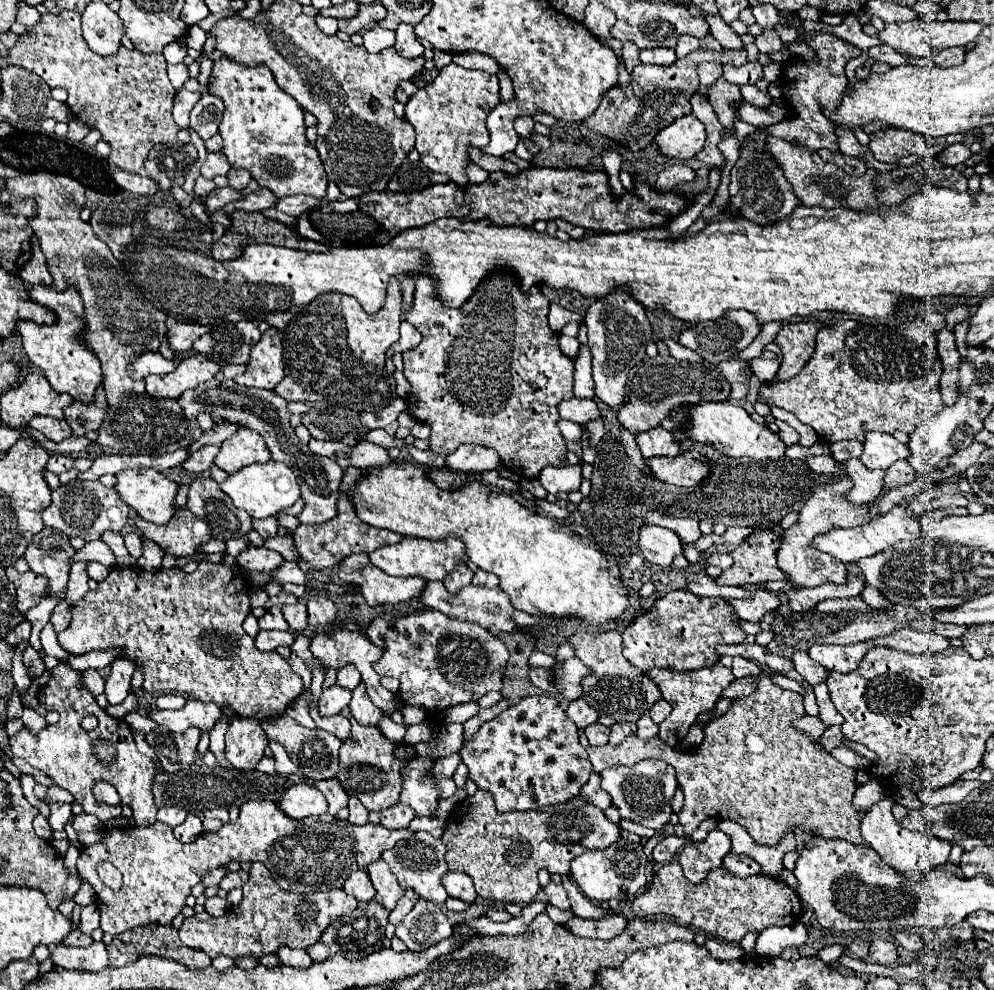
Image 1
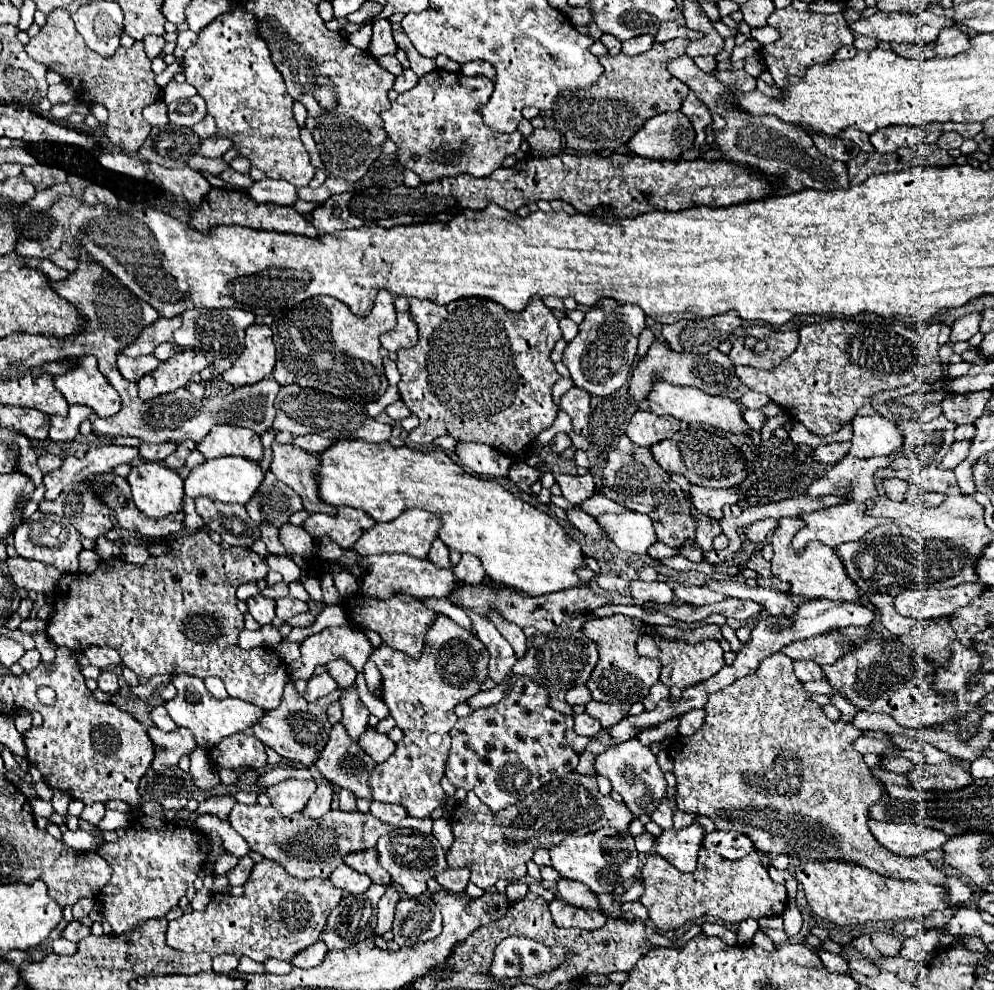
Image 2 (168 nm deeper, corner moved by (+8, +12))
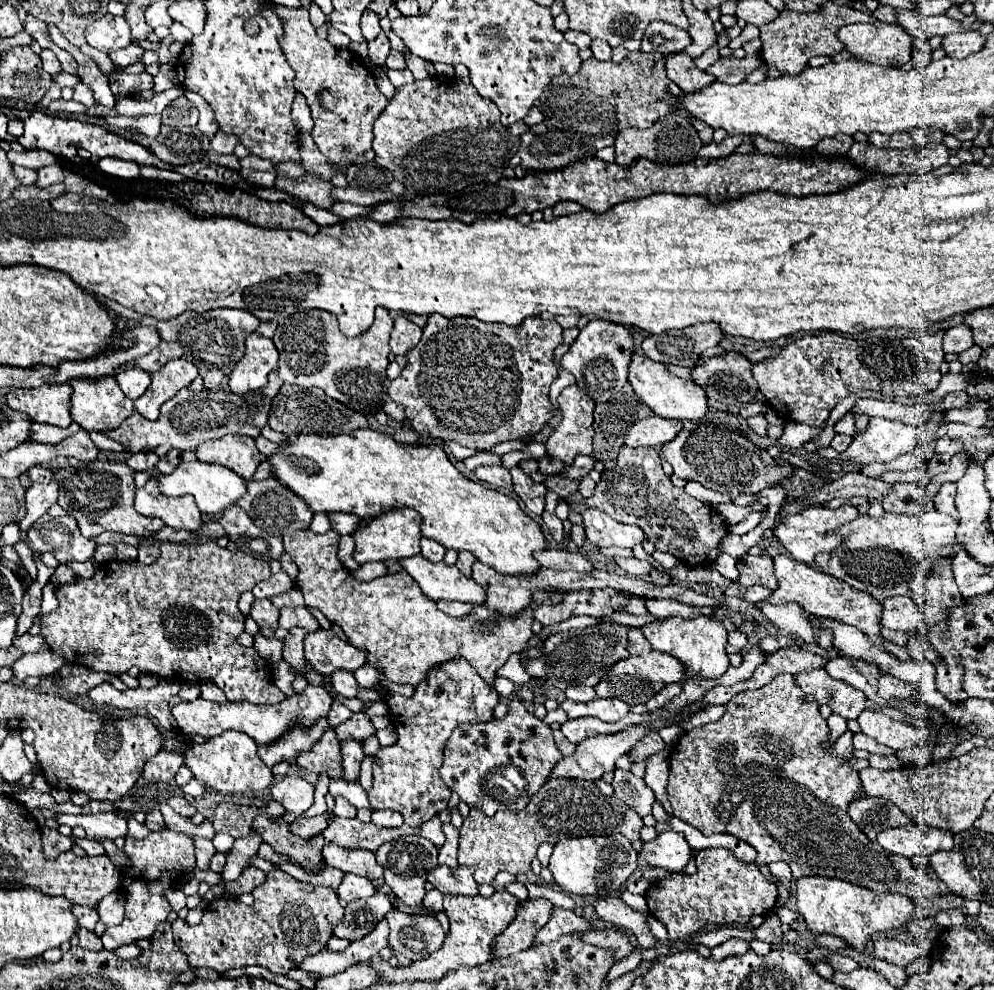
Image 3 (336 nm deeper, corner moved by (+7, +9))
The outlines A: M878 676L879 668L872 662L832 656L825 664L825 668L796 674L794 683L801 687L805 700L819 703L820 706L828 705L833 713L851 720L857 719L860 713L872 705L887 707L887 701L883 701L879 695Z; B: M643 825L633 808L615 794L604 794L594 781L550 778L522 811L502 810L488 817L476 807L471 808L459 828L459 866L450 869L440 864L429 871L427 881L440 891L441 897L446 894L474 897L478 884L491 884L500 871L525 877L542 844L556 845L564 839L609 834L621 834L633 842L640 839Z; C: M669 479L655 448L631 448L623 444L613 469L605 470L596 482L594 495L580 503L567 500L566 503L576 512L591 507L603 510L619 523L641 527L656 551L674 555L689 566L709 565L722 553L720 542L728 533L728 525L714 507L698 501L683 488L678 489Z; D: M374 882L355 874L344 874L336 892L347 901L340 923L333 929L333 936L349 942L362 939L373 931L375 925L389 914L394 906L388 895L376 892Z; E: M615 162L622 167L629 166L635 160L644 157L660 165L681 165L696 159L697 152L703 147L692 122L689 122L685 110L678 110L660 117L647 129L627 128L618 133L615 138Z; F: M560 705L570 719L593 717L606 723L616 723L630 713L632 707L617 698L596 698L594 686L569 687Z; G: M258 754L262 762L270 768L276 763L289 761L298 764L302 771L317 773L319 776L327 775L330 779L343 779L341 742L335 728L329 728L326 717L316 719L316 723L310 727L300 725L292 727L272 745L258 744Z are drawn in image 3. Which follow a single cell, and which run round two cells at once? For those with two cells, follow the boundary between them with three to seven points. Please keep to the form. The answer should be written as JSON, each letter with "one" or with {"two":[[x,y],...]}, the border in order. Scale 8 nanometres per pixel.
{"A":{"two":[[825,668],[824,670],[834,678],[844,680],[858,689],[871,705]]},"B":{"two":[[459,866],[469,866],[473,870],[473,878],[477,884]]},"C":"one","D":{"two":[[375,891],[370,896],[353,899],[348,902]]},"E":"one","F":{"two":[[565,698],[576,702],[586,702],[595,698]]},"G":{"two":[[330,728],[308,750],[302,752],[295,761]]}}

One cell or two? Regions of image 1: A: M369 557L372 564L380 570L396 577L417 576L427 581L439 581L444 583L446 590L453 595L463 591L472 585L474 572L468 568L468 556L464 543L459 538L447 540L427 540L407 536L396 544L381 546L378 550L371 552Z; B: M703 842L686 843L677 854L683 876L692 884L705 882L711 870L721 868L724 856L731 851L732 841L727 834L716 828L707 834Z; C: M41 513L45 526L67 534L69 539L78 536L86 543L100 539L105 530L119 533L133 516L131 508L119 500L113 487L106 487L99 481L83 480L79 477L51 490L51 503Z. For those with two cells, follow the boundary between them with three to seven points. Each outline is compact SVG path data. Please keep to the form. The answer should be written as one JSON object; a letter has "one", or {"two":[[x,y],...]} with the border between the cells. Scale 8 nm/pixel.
{"A":{"two":[[465,564],[460,563],[443,581]]},"B":"one","C":"one"}

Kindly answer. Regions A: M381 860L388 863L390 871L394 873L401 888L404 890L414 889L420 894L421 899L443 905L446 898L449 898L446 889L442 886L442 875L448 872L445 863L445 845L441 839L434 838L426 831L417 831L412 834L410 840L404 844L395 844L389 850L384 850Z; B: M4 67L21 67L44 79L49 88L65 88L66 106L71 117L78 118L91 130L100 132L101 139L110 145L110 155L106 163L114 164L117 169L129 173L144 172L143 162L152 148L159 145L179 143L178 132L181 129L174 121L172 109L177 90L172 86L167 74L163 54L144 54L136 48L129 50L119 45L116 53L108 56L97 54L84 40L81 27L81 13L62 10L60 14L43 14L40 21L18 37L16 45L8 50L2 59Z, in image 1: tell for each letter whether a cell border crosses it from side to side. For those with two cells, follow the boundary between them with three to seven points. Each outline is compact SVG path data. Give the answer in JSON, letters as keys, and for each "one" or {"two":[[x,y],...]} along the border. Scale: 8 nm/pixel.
{"A":"one","B":"one"}

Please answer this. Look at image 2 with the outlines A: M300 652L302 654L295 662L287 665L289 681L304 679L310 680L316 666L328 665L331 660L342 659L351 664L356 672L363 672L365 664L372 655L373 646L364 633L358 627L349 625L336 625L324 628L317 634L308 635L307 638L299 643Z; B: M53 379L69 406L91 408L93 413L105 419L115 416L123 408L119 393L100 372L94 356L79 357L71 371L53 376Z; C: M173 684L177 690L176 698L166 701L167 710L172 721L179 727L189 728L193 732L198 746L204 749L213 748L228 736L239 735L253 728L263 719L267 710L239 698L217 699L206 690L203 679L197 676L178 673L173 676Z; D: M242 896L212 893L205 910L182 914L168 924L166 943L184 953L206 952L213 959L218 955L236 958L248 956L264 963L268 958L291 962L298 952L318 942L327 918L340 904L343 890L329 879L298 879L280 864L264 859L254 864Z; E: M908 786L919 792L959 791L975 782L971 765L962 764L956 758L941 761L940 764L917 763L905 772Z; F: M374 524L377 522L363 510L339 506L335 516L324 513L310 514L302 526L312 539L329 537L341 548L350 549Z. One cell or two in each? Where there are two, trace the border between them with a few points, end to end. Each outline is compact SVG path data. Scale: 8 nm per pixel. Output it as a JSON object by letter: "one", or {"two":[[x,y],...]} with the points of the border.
{"A":"one","B":"one","C":"one","D":"one","E":"one","F":"one"}

